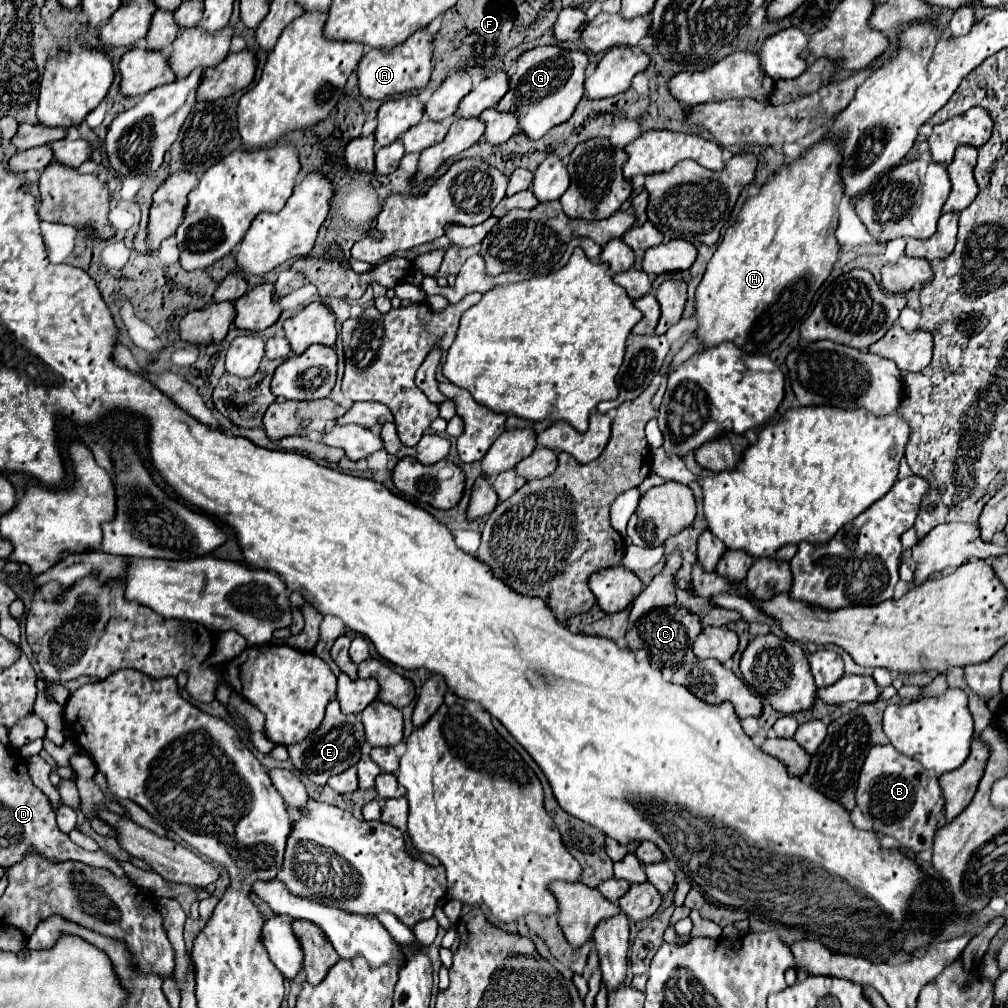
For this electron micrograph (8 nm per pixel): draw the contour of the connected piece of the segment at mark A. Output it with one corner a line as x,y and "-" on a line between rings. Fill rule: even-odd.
419,30
415,32
415,36
411,36
411,40
407,40
407,44
399,44
395,52
363,54
357,66
361,96
365,100
385,100
385,98
393,98
427,86
431,76
431,42
433,42
433,36
429,36
425,30

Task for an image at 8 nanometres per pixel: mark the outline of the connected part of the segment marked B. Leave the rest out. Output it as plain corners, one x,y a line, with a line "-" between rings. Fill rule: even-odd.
891,744
873,746
859,772
857,806
873,820
873,830
893,836
901,846
913,848
917,854
931,850
939,814
945,804
937,776
927,772
917,760
897,752

